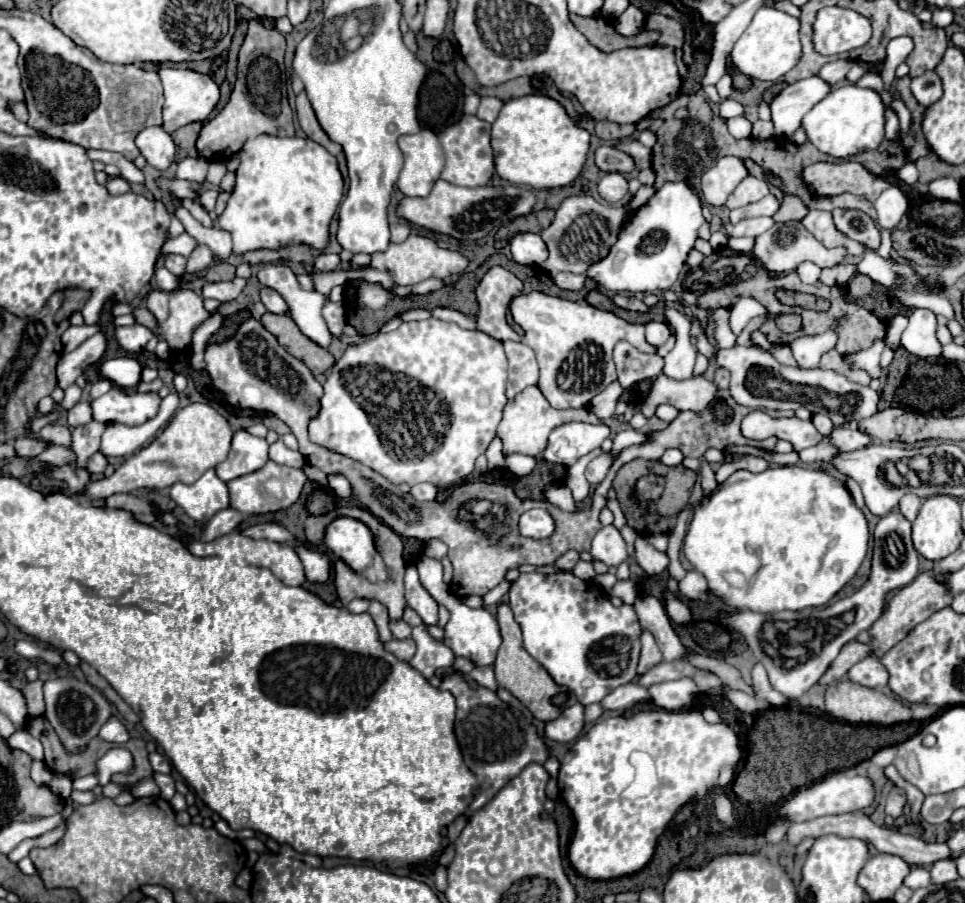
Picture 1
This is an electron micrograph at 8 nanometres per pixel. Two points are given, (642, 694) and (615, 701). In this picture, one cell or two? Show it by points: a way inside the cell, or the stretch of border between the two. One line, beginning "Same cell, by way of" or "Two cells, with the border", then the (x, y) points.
Same cell, by way of (628, 696)

